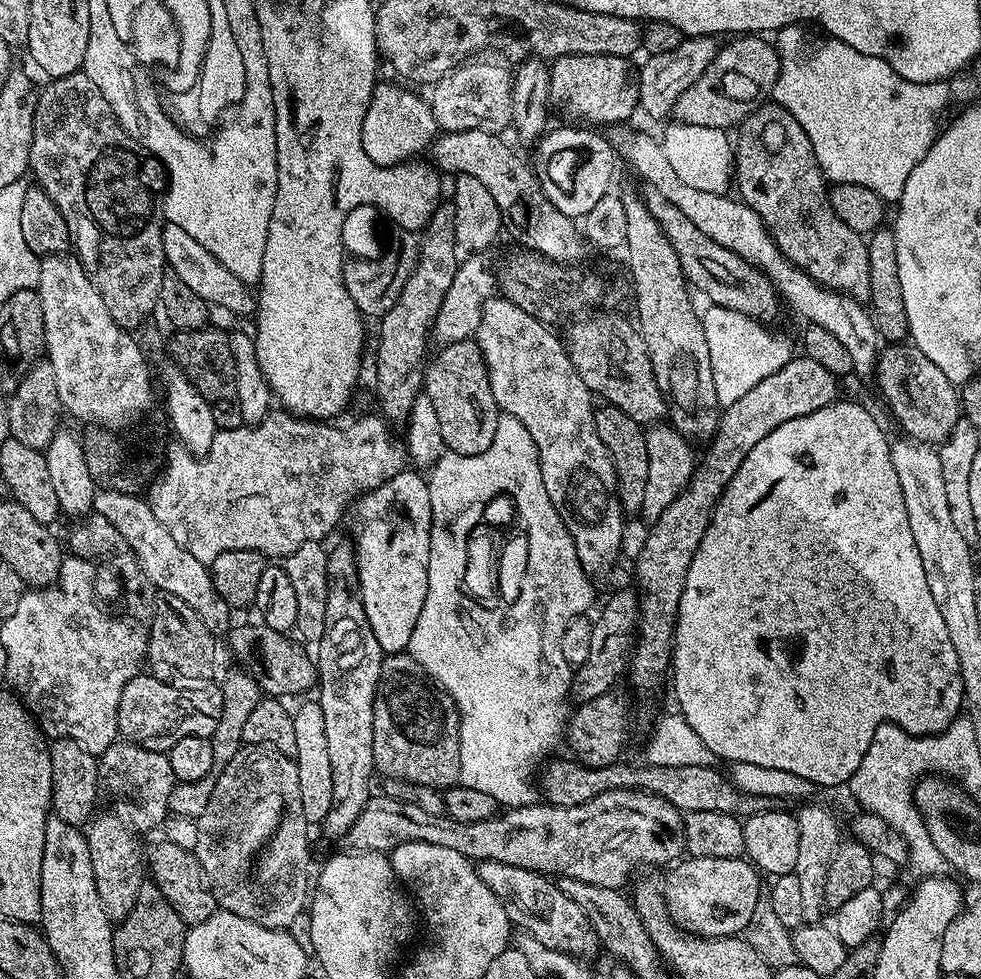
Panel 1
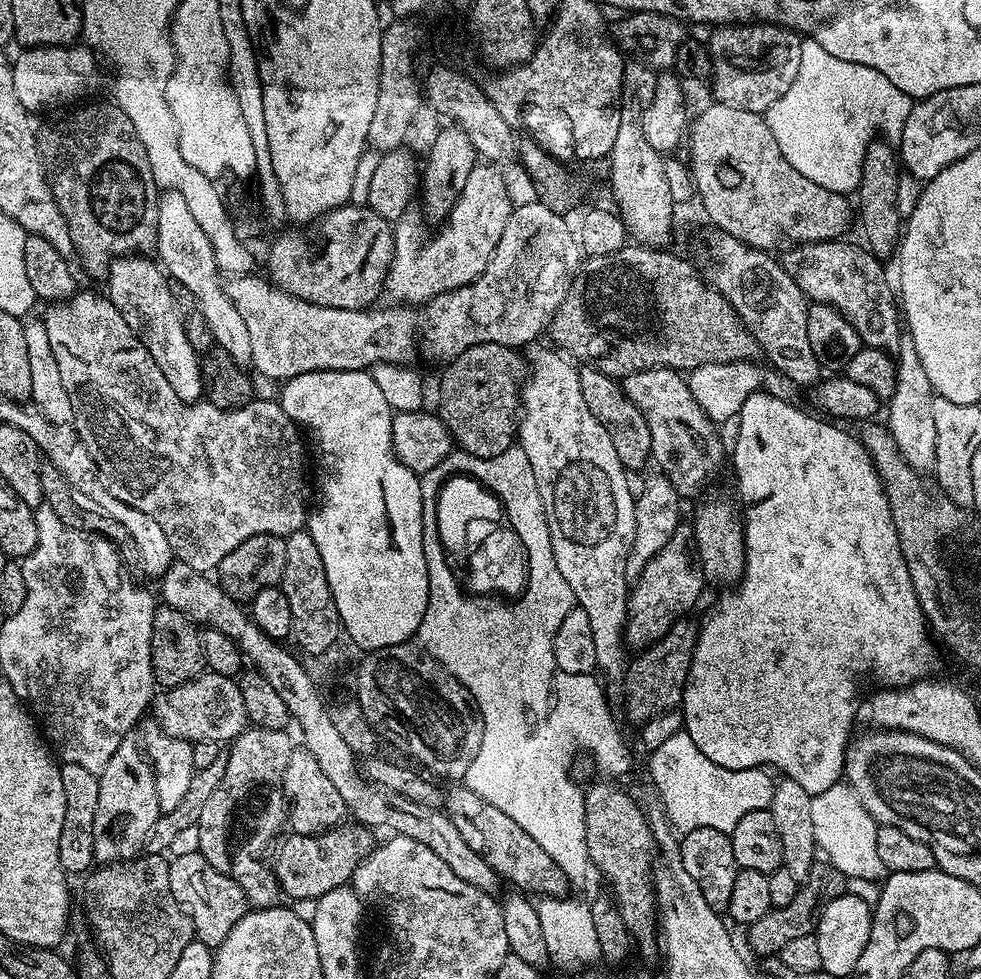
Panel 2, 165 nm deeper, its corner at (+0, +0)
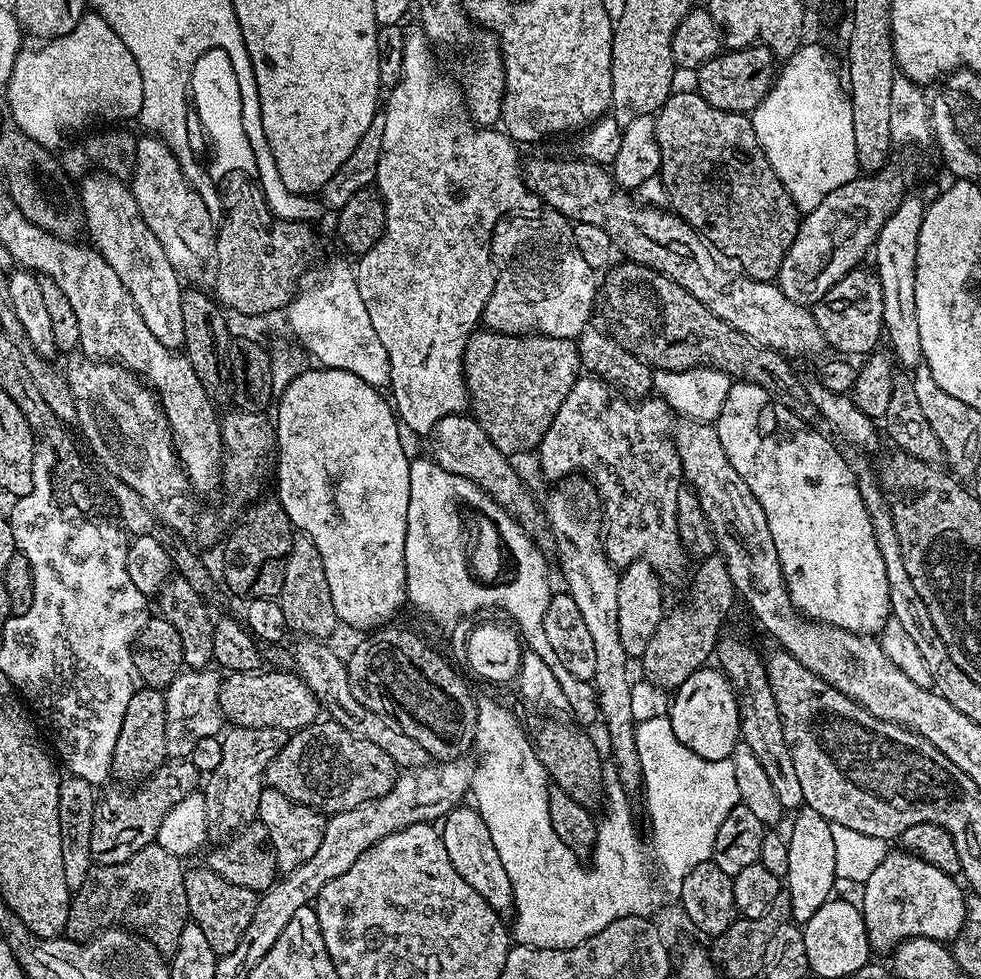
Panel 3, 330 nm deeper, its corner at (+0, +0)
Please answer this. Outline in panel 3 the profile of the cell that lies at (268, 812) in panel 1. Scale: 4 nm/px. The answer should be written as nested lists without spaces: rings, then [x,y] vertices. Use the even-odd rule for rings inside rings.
[[[232,726],[223,733],[222,762],[218,762],[218,770],[207,773],[202,784],[209,833],[235,834],[247,829],[251,825],[248,823],[257,819],[258,802],[266,787],[264,775],[289,738],[289,733],[281,728]]]

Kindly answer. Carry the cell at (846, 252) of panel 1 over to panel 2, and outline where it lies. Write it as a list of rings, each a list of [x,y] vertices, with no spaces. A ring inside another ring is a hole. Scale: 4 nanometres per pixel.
[[[847,239],[823,240],[817,244],[797,244],[789,247],[788,253],[782,256],[784,269],[794,278],[794,282],[804,291],[805,296],[814,304],[829,304],[844,315],[846,322],[858,330],[861,345],[866,348],[877,348],[894,354],[900,349],[902,335],[902,312],[898,307],[898,296],[888,285],[888,276],[884,273],[885,265],[878,257],[873,256],[867,247],[859,243],[847,244]]]

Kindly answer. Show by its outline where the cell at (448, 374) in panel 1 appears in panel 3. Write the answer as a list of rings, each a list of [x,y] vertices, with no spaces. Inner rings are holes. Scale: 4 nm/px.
[[[477,330],[470,334],[470,338],[466,342],[466,350],[464,351],[464,381],[468,387],[468,403],[471,415],[480,423],[482,430],[486,430],[486,438],[490,438],[490,442],[494,442],[494,446],[498,446],[498,450],[502,450],[505,454],[528,452],[531,448],[532,451],[539,449],[540,439],[546,434],[546,430],[550,426],[554,414],[562,406],[562,402],[566,402],[566,394],[570,394],[570,390],[574,386],[576,379],[581,375],[581,372],[580,355],[576,349],[576,342],[566,338],[550,338],[549,336],[541,336],[539,334],[511,336],[501,332]]]

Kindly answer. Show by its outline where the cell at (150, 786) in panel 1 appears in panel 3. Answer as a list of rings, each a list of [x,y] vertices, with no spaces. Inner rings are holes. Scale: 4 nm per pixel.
[[[181,670],[174,682],[170,682],[168,687],[163,689],[166,702],[166,750],[171,759],[183,760],[191,757],[194,745],[201,738],[221,735],[226,721],[220,712],[220,682],[221,677],[215,676],[212,670]]]

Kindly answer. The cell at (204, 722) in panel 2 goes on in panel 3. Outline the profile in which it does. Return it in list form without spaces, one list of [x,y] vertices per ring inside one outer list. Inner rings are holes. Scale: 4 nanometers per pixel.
[[[295,671],[233,672],[220,682],[220,712],[229,725],[237,728],[281,728],[294,733],[317,723],[322,709],[320,701]]]

